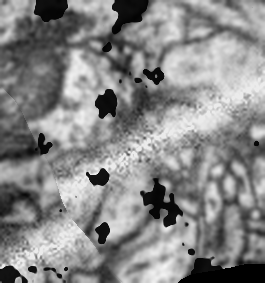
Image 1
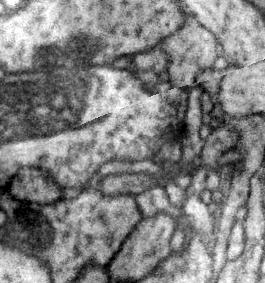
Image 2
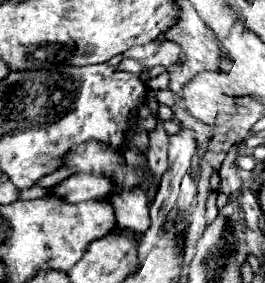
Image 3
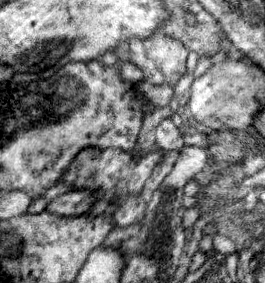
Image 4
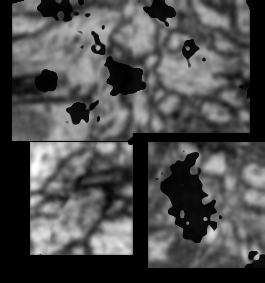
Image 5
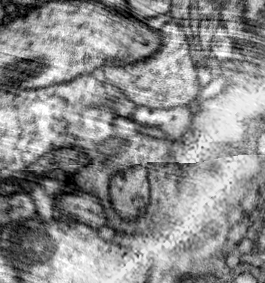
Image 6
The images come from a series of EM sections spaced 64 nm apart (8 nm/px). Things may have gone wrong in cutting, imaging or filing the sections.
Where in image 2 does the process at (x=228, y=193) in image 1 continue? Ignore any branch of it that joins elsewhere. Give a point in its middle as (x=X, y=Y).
(x=238, y=282)

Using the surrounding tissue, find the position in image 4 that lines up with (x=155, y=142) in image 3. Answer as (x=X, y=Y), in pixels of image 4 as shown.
(x=166, y=152)

